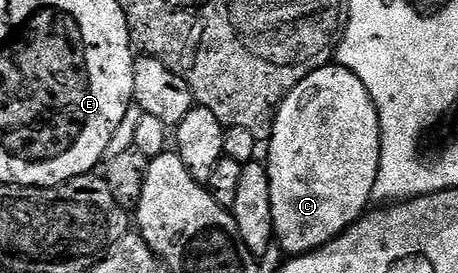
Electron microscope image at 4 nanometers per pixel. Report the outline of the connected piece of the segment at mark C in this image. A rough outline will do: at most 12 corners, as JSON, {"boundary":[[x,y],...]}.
{"boundary":[[320,67],[267,140],[274,239],[325,247],[369,210],[380,122]]}

